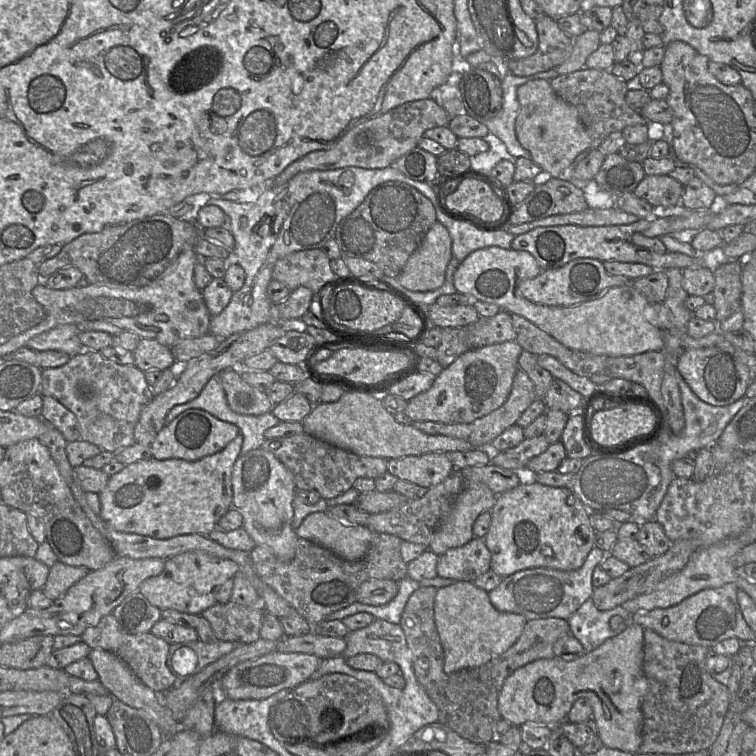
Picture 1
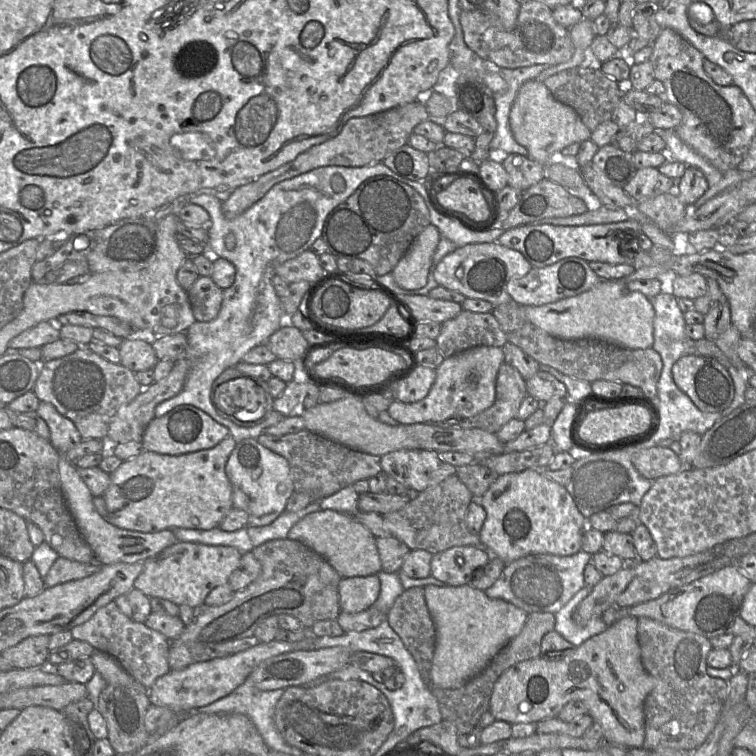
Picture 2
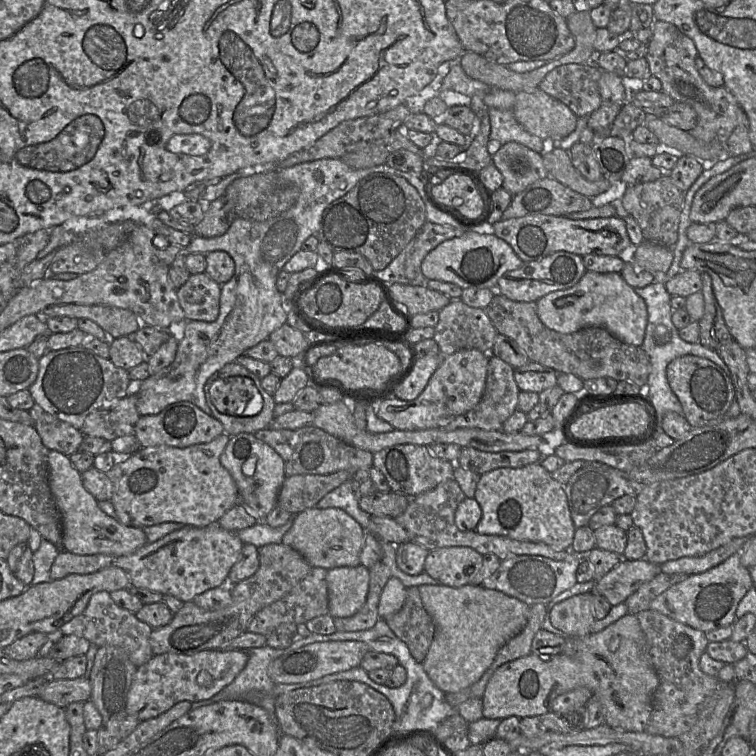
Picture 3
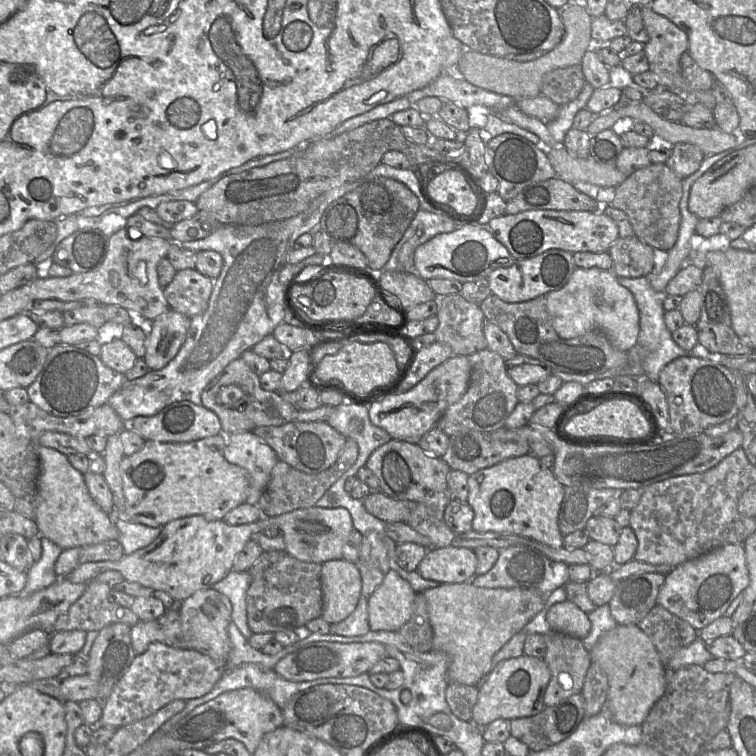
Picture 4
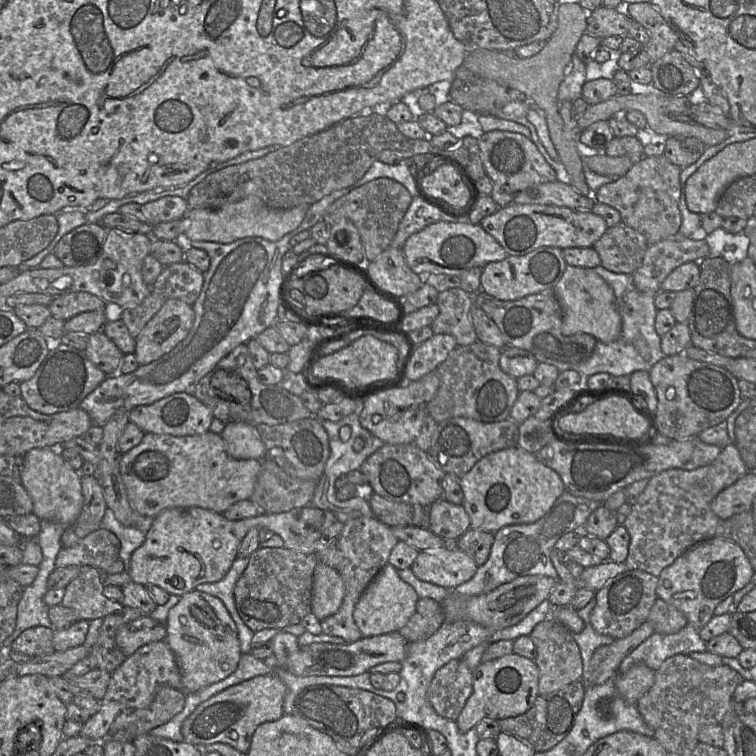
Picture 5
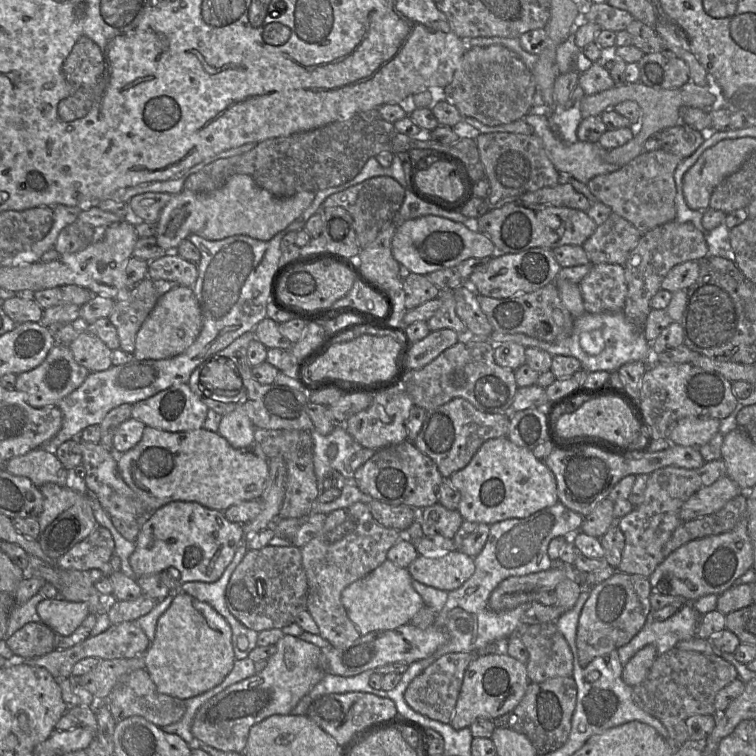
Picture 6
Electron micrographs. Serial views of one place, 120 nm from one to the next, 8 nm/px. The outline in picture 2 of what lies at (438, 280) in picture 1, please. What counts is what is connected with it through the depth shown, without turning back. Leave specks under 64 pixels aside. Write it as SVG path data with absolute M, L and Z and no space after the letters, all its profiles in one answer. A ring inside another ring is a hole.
M430 223L415 238L412 245L392 271L396 283L404 289L424 287L432 259L441 238L438 228Z

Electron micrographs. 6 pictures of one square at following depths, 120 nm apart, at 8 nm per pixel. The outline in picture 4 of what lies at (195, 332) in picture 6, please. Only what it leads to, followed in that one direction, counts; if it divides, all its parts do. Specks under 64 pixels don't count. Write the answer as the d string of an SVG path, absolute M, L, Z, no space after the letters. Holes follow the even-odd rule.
M169 309L149 324L143 360L150 371L162 369L177 355L186 340L190 319Z

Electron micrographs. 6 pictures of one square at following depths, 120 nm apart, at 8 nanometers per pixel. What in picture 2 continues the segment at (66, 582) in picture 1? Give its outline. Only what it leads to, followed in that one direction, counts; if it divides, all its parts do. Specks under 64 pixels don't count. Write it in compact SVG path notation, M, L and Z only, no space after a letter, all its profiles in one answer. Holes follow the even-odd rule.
M59 556L44 578L45 586L53 587L65 582L83 579L99 572L102 567L103 565L96 561L81 563Z

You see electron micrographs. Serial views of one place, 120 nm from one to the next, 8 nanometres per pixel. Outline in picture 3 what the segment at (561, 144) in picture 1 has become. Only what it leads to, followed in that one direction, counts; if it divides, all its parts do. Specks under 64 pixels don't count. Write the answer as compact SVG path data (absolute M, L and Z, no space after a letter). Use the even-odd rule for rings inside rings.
M539 87L516 93L512 112L527 132L546 142L568 136L577 126L574 112Z

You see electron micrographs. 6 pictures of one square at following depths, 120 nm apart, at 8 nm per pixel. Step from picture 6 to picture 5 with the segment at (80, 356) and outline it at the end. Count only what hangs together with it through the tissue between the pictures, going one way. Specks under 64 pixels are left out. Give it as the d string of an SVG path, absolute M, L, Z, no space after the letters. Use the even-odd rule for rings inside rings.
M102 331L89 335L84 353L107 376L118 373L123 353Z

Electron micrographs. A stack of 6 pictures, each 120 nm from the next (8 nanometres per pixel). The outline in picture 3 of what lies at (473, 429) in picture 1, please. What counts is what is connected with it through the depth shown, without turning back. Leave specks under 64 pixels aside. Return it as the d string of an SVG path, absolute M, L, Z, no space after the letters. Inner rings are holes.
M489 354L487 377L483 395L478 404L465 414L458 415L446 423L442 429L478 428L486 431L499 431L505 421L518 409L520 389L514 378L514 368L493 354Z

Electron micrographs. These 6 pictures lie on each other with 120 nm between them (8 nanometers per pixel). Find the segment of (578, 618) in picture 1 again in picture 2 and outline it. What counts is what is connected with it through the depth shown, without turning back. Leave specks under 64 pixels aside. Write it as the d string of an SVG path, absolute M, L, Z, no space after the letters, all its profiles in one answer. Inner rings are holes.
M586 584L565 606L554 614L556 620L554 630L575 647L581 645L592 636L604 632L608 628L608 625L603 621L601 616L591 619L585 626L579 626L572 620L574 609L590 594L591 590L592 587Z

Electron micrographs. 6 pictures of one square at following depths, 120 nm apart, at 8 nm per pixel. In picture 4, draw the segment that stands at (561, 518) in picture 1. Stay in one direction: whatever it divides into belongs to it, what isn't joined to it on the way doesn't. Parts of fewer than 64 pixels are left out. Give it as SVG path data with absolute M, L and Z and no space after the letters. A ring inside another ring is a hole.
M528 453L481 469L469 475L468 488L467 503L474 512L473 531L523 536L553 548L564 546L558 517L566 487L538 457Z

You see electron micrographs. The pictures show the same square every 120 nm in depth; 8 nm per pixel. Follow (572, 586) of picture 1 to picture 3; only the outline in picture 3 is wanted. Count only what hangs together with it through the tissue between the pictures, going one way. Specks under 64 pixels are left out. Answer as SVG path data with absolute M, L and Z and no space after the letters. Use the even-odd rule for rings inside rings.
M540 555L510 556L501 561L497 571L486 578L482 585L517 598L529 606L543 604L547 610L546 604L577 583L576 572L581 561L581 557L557 561Z

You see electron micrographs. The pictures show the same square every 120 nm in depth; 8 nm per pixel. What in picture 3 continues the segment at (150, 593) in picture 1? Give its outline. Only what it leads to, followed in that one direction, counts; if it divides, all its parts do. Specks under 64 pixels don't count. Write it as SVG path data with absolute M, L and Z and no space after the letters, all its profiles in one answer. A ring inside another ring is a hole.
M219 524L183 526L153 543L147 543L132 554L115 558L111 565L123 569L130 577L130 584L135 587L189 602L207 590L228 584L228 575L239 559L242 548L243 542L237 533Z

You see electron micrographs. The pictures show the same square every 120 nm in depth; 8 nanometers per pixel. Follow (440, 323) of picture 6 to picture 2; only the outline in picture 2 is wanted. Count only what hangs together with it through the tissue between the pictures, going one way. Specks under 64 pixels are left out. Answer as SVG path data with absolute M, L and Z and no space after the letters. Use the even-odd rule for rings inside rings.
M463 309L455 318L441 323L436 344L444 358L476 346L502 347L507 342L492 312Z

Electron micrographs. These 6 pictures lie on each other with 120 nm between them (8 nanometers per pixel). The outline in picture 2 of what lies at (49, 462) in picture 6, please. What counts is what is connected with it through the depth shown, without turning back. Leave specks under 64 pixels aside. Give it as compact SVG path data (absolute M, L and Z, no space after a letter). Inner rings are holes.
M62 454L59 459L58 468L61 487L67 506L82 537L91 547L96 562L103 566L115 563L144 562L146 559L157 555L178 541L172 530L145 533L114 526L97 511L93 503L93 495L80 477L77 466L67 460Z

